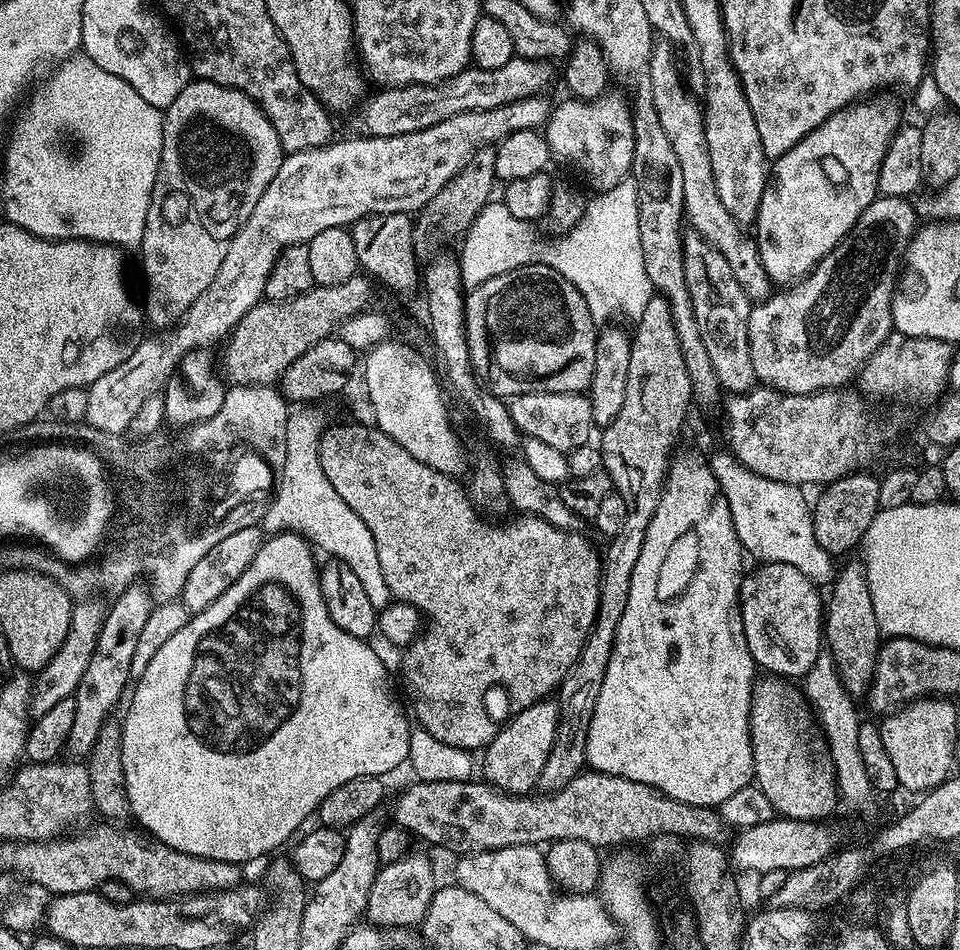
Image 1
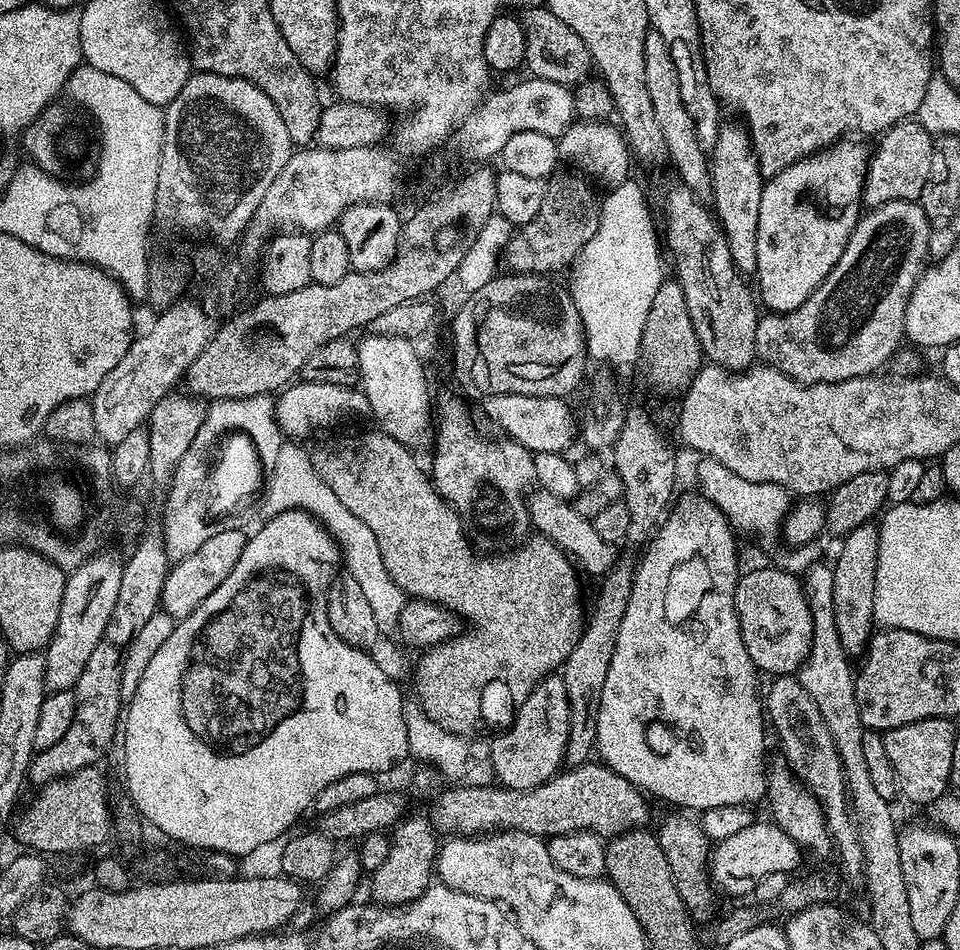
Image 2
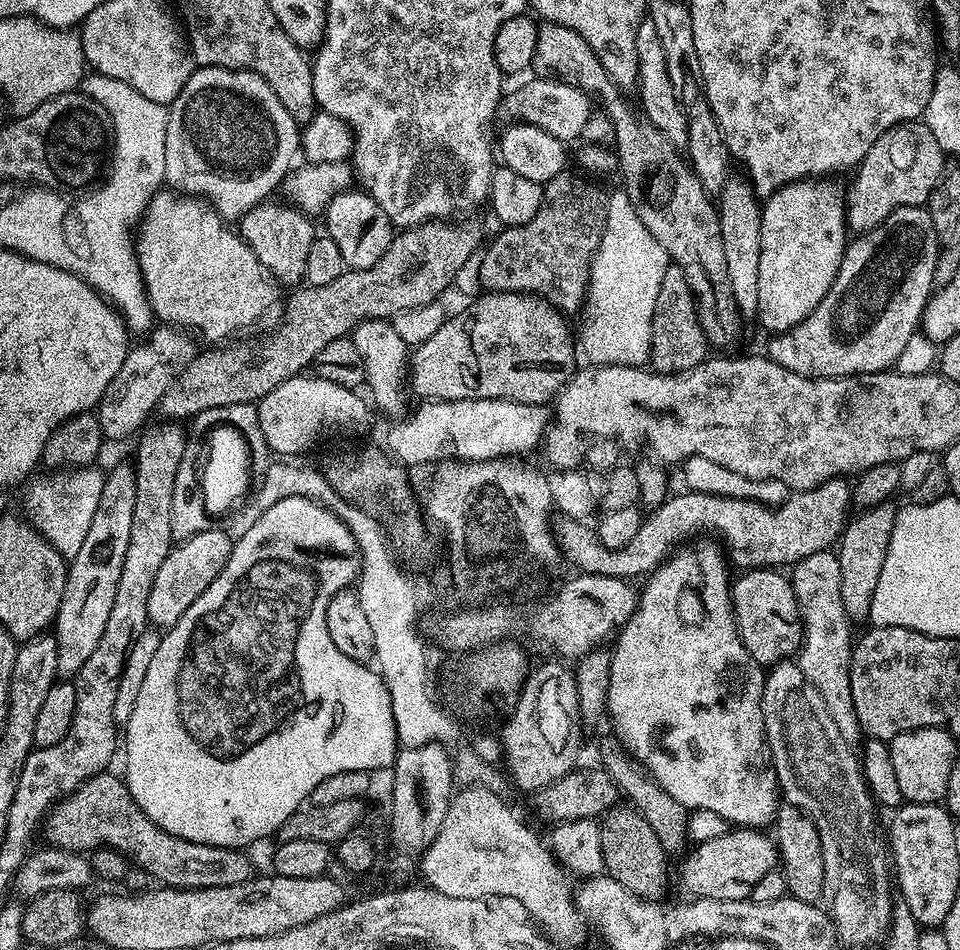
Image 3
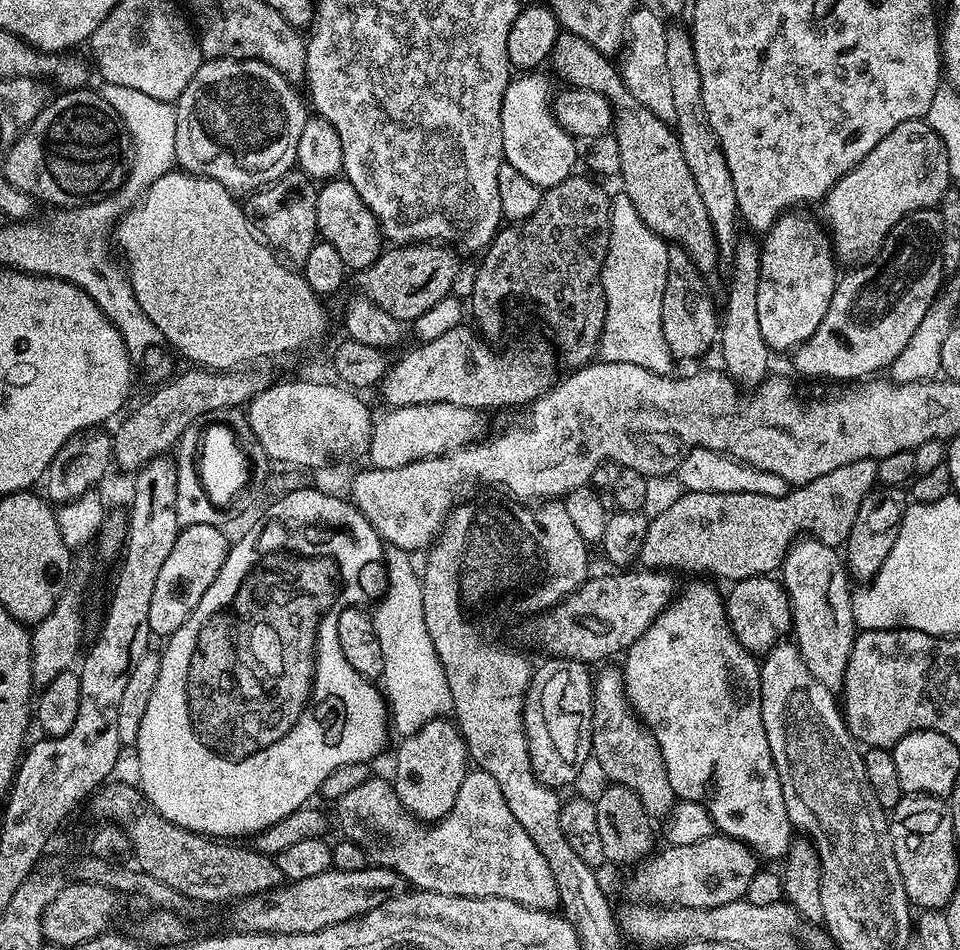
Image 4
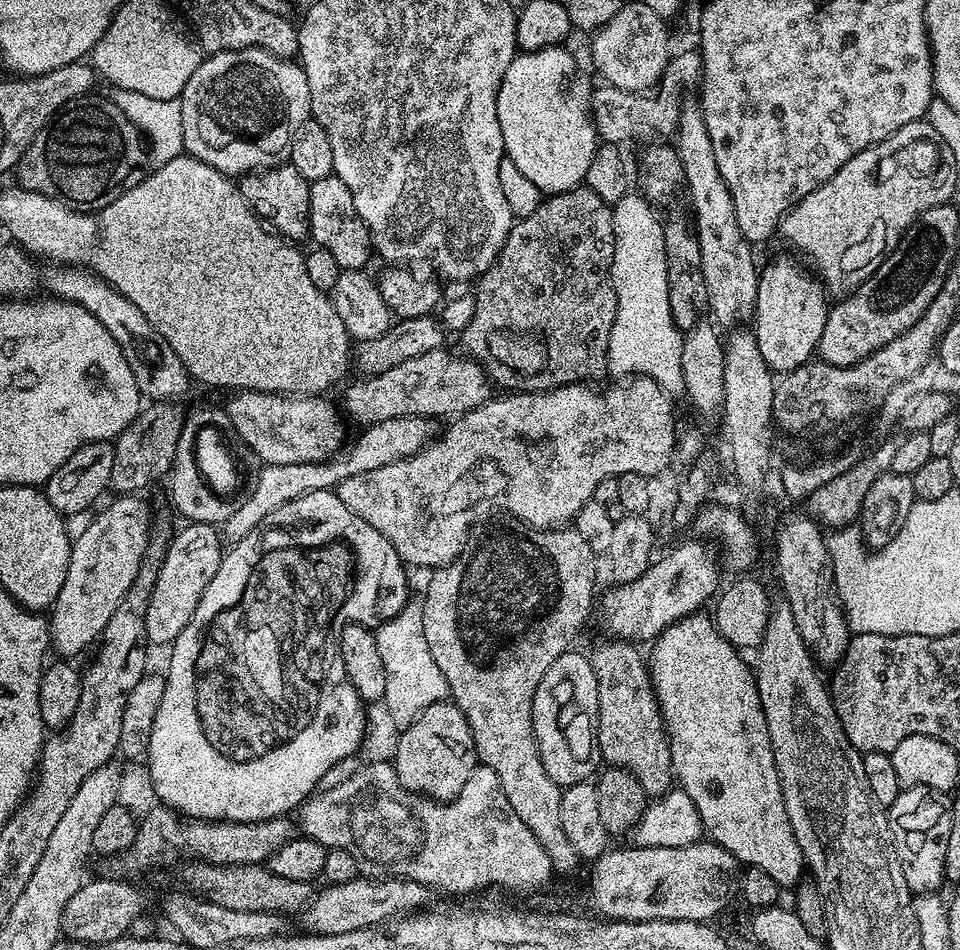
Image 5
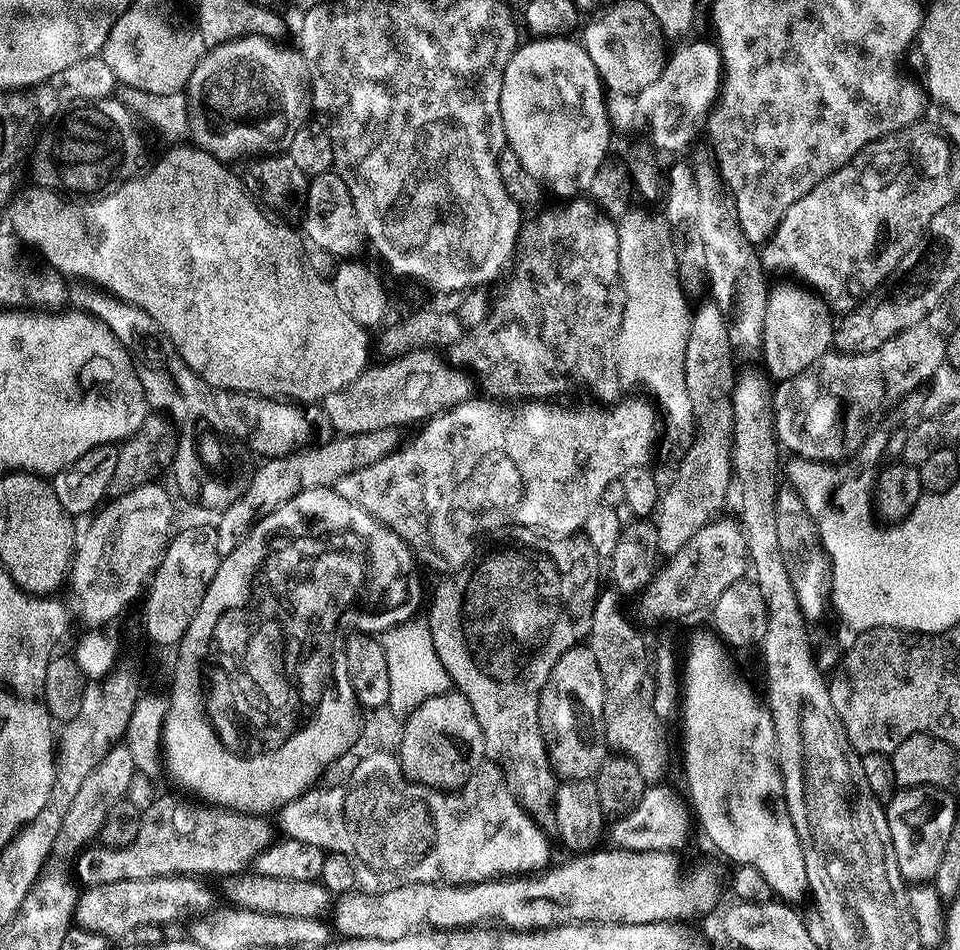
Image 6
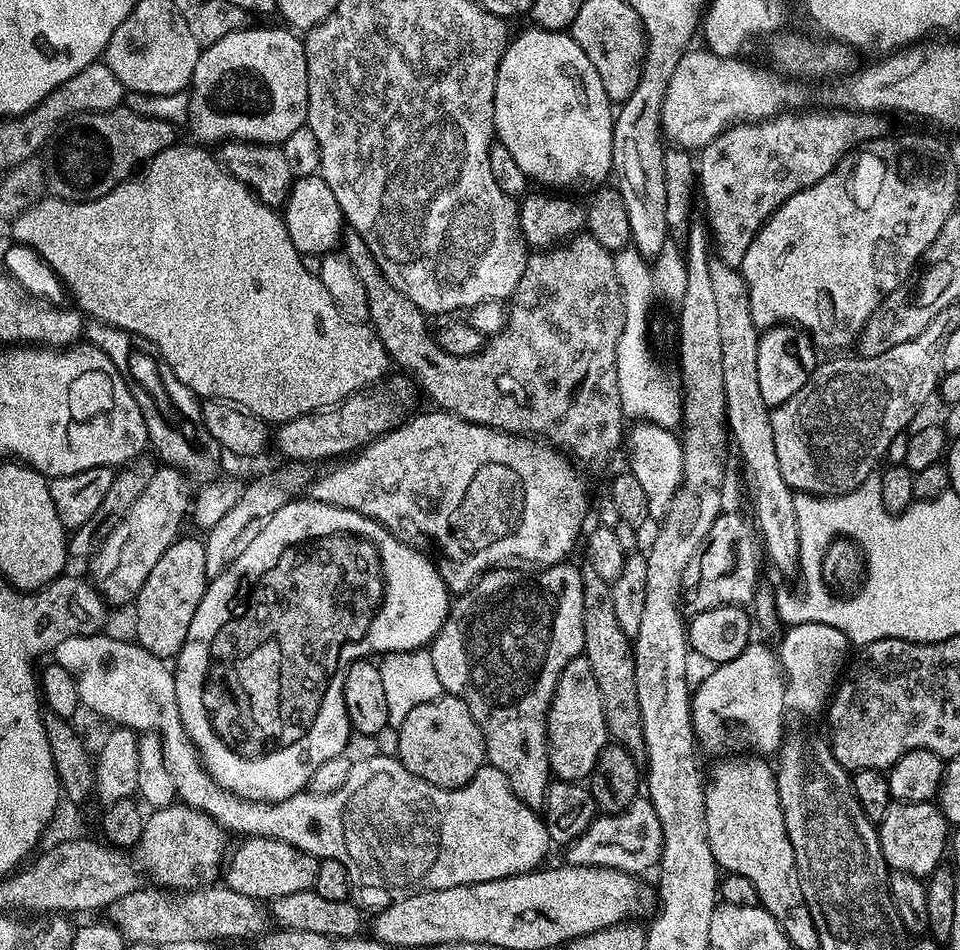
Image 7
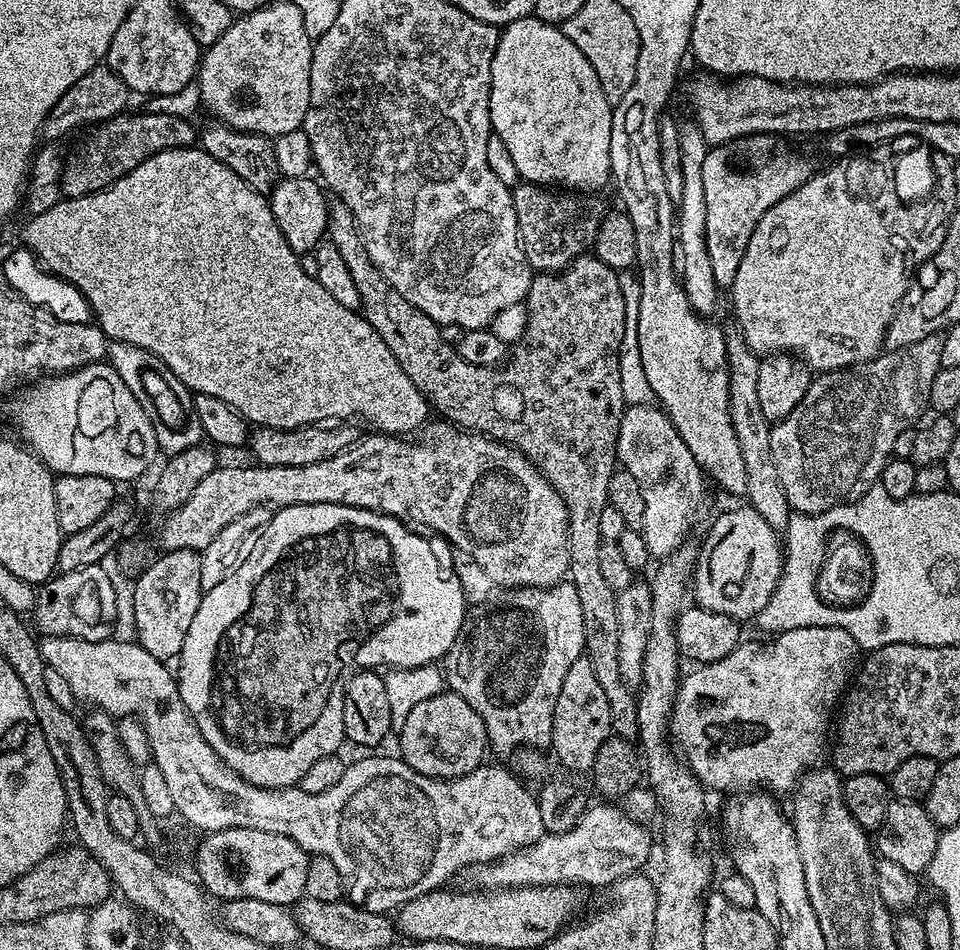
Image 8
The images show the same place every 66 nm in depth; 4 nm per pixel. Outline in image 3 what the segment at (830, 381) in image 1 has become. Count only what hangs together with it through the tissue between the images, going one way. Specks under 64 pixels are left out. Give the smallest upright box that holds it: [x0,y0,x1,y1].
[766,207,940,380]

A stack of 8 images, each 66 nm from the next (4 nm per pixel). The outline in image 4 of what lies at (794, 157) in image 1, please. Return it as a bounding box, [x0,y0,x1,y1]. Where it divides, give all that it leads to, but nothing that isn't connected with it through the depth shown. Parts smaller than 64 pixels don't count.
[758,210,838,353]

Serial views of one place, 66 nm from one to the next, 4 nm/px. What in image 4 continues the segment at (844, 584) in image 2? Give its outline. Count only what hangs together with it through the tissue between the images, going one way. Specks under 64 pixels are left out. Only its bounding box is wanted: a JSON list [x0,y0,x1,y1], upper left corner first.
[842,486,909,582]

